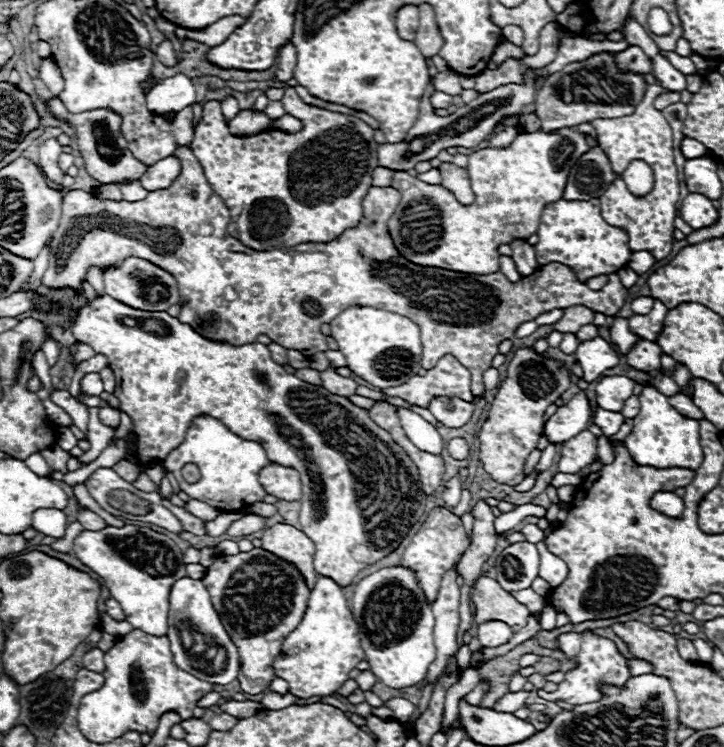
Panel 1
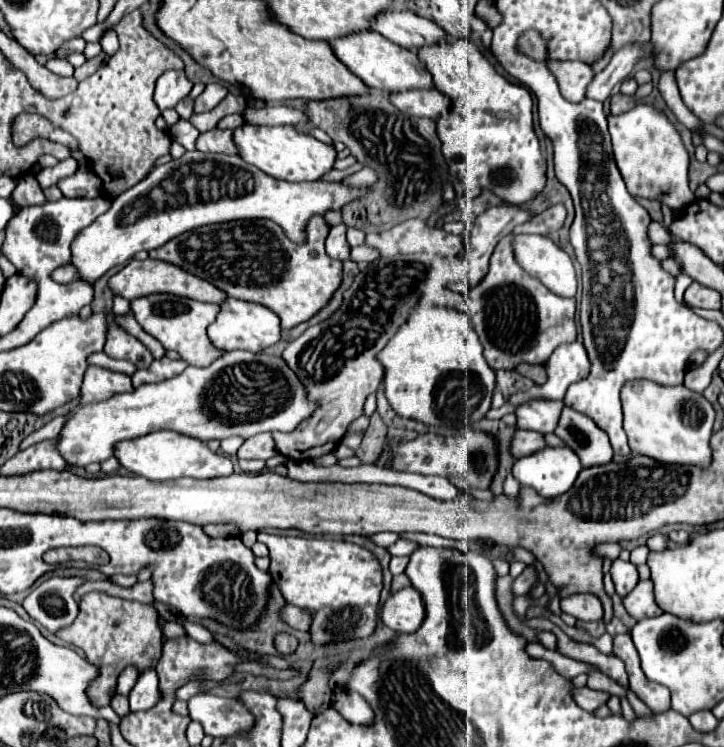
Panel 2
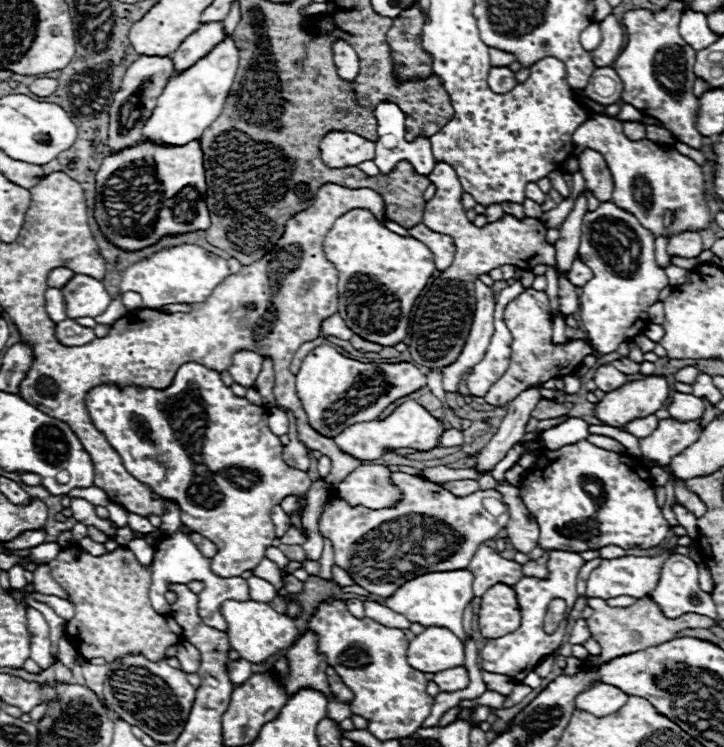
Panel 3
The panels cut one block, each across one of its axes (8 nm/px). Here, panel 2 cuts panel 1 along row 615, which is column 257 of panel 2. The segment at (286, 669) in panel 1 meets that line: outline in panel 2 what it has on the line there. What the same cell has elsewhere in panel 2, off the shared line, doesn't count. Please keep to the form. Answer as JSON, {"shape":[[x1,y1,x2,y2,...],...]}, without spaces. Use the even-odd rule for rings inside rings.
{"shape":[[228,298,226,302,220,304,220,314,218,314,216,322,208,326,208,334,210,334,210,340,214,342,214,346,220,346,226,352,230,352,230,350,260,352,280,340,280,318,274,312,270,312,266,306]]}

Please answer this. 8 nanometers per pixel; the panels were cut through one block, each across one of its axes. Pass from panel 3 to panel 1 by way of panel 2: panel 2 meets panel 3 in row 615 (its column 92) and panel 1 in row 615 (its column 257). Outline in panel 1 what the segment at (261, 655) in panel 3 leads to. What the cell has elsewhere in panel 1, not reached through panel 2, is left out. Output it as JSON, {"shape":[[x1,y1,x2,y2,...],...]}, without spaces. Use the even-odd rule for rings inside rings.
{"shape":[[188,576,174,582,170,588,170,606,168,606,168,640,174,656,174,664,200,680,210,684,230,684,238,678,240,660,238,650,230,636,226,634,218,612,210,602,210,592,202,580,192,580]]}

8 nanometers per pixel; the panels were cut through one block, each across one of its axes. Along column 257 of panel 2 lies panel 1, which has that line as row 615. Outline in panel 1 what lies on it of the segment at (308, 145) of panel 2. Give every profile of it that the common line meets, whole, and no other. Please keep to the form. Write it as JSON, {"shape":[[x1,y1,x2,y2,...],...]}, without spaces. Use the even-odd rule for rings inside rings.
{"shape":[[130,524,114,528,114,532,84,530,76,536,72,550,84,566,92,568,102,578,110,596,120,602,126,620,134,628,154,636,166,634,170,586,174,580,186,576,182,550,168,536]]}

